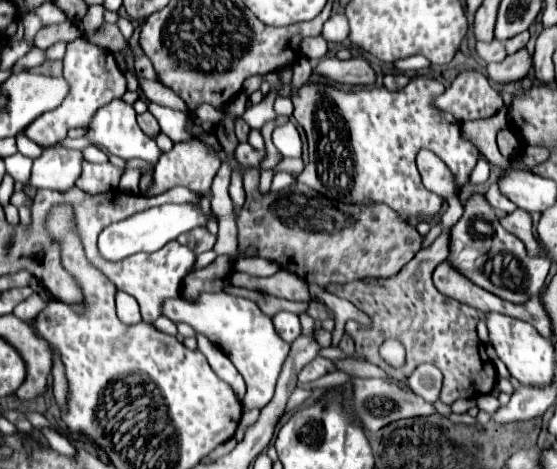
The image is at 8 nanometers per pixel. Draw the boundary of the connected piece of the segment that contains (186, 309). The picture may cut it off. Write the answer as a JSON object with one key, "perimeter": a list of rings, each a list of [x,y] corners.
{"perimeter":[[[200,294],[194,304],[179,295],[172,300],[164,301],[164,316],[172,322],[186,322],[196,332],[208,336],[210,342],[218,342],[226,356],[232,360],[236,370],[244,376],[248,392],[244,396],[246,408],[264,408],[272,396],[282,364],[290,352],[290,344],[286,344],[274,330],[272,318],[266,316],[252,300],[232,296],[232,294]]]}

